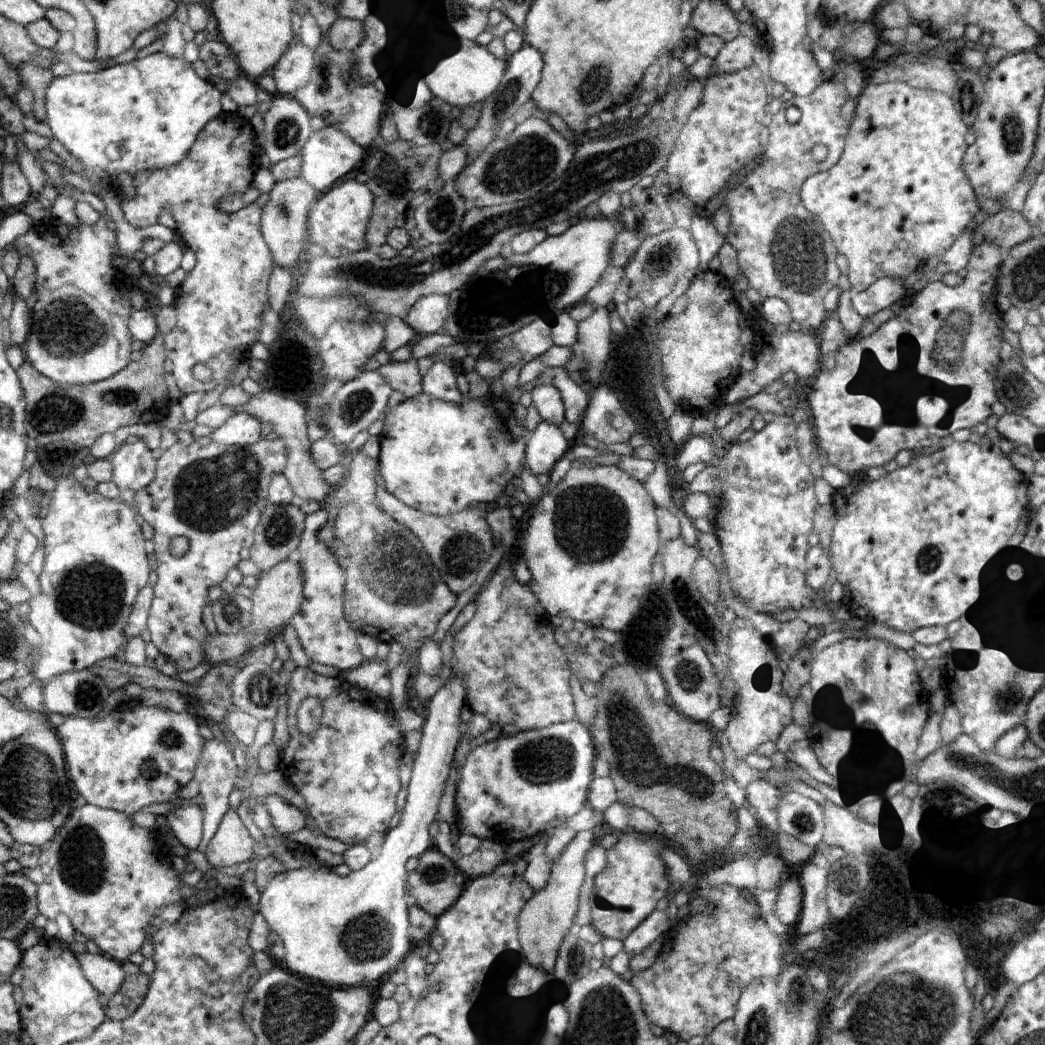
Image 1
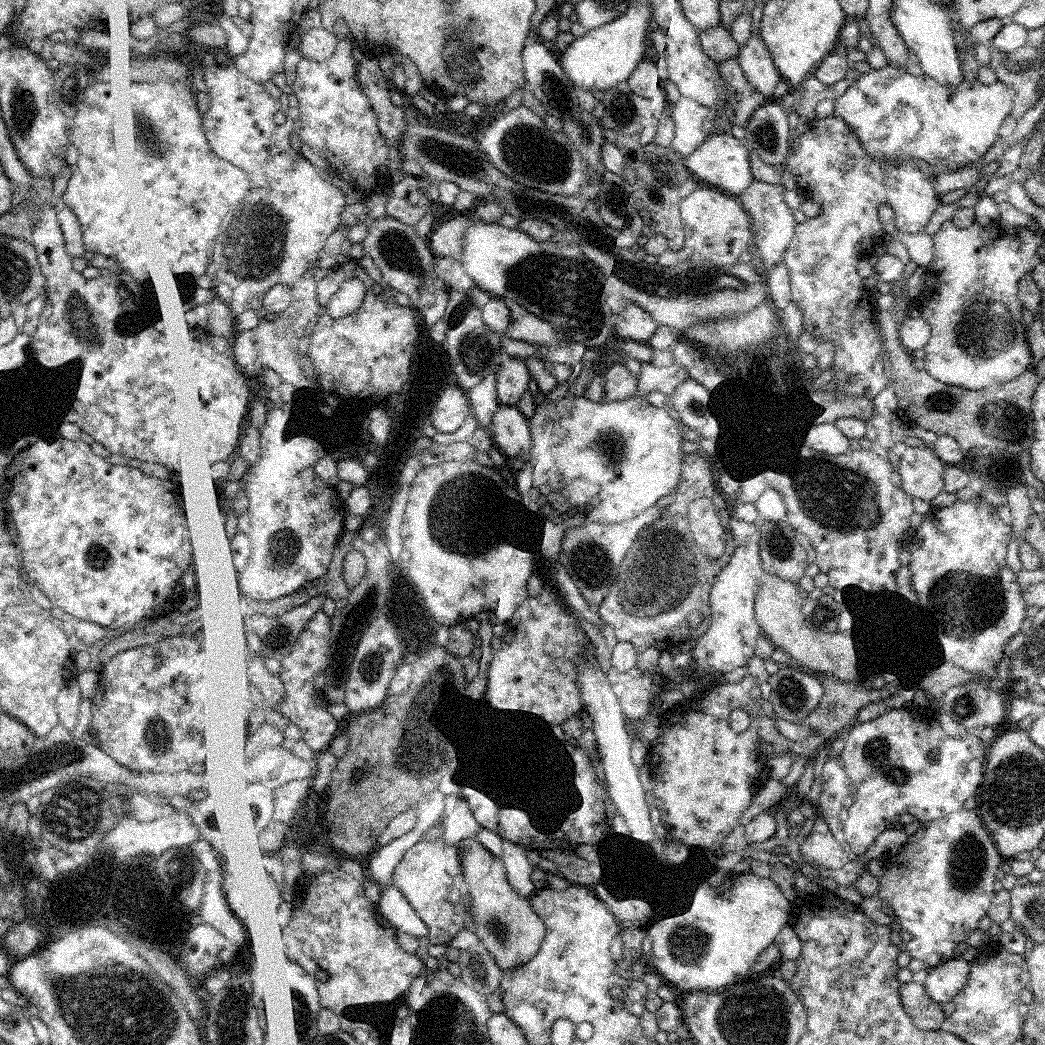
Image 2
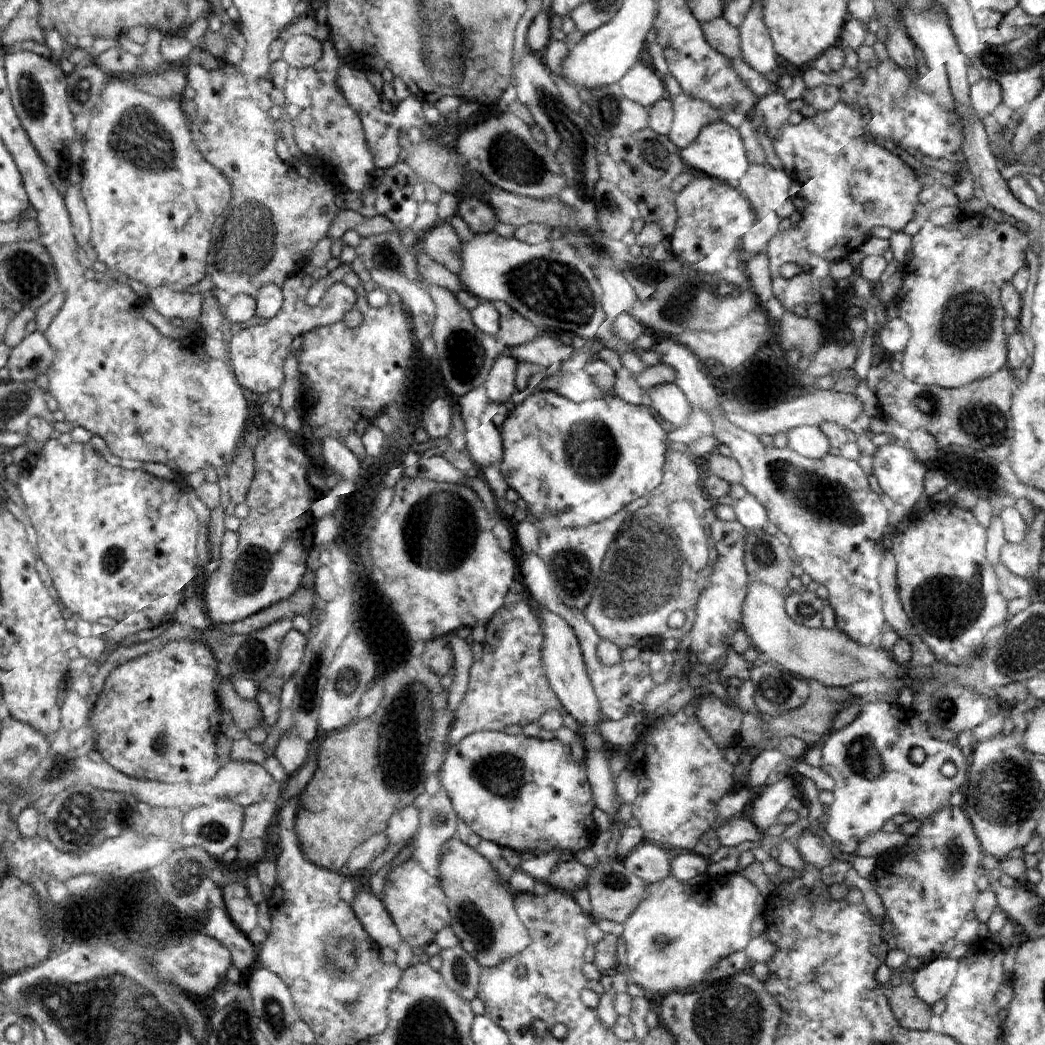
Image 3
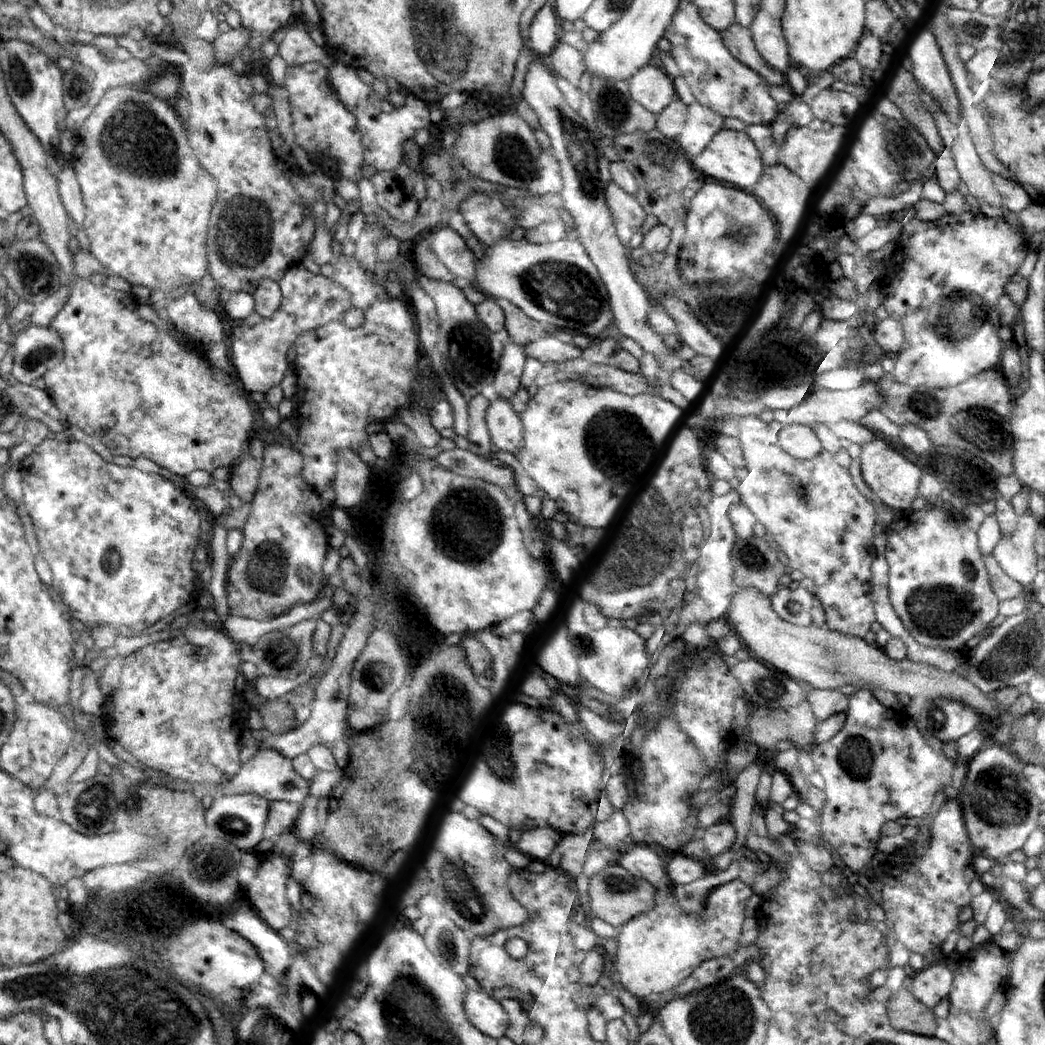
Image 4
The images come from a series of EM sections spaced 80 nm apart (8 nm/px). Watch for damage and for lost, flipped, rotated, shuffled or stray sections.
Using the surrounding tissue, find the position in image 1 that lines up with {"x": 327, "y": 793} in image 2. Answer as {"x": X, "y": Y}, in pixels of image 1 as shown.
{"x": 733, "y": 803}

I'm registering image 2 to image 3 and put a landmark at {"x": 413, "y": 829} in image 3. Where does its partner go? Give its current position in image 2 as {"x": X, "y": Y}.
{"x": 435, "y": 814}

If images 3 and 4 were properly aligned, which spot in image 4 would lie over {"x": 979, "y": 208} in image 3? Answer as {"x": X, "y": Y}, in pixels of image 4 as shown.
{"x": 970, "y": 206}

